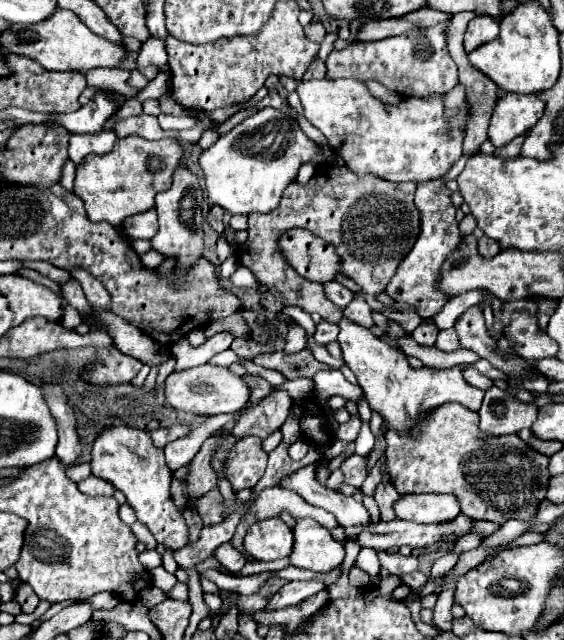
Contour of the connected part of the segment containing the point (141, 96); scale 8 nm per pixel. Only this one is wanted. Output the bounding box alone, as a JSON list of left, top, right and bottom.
[134,72,170,102]

